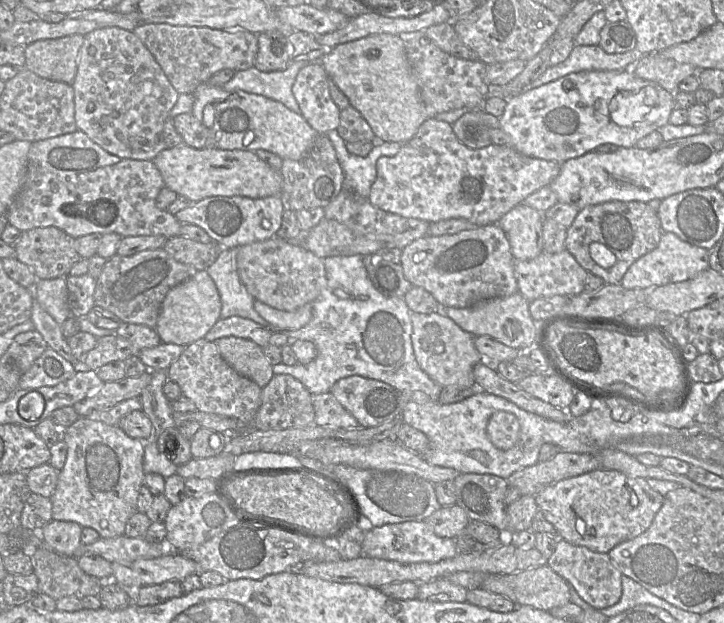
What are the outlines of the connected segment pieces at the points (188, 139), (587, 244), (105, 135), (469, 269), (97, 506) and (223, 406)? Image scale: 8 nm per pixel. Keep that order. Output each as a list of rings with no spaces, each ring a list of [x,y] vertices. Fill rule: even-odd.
[[[183,113],[173,118],[177,132],[182,136],[184,143],[195,149],[215,147],[215,138],[211,128],[203,123],[192,113]]]
[[[609,201],[581,209],[567,229],[565,244],[587,272],[602,278],[606,284],[620,284],[628,268],[657,247],[662,233],[657,212],[647,203]]]
[[[111,26],[84,35],[72,84],[77,130],[120,159],[152,160],[166,148],[163,128],[179,93],[130,30]]]
[[[498,224],[477,226],[456,234],[418,238],[402,249],[401,265],[405,278],[413,286],[430,292],[441,307],[467,308],[483,300],[508,297],[518,292],[514,257],[507,235]]]
[[[79,417],[71,426],[61,431],[62,441],[66,445],[66,458],[50,497],[52,520],[71,521],[82,528],[93,528],[101,538],[125,535],[128,520],[138,511],[139,490],[144,484],[144,443],[128,436],[119,426],[110,426],[88,417]]]
[[[204,337],[184,346],[180,357],[170,365],[166,373],[169,380],[178,384],[182,396],[195,404],[197,411],[234,418],[240,424],[252,429],[252,421],[261,405],[262,388],[235,371],[223,359],[215,342]]]

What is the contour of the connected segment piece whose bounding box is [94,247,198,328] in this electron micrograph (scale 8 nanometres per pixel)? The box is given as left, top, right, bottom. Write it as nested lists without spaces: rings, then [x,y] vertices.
[[[163,247],[128,256],[115,255],[107,259],[96,280],[94,302],[114,313],[123,322],[155,328],[167,293],[197,271],[193,265],[175,260]]]

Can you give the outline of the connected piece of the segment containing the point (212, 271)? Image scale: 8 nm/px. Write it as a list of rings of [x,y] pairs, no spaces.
[[[238,247],[223,248],[215,262],[206,270],[214,280],[222,302],[220,318],[240,316],[278,332],[254,309],[254,298],[241,282],[237,270]]]

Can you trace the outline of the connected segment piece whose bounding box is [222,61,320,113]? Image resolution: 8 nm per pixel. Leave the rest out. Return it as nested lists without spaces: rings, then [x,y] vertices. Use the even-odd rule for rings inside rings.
[[[291,61],[285,70],[262,72],[254,66],[235,72],[231,80],[222,87],[229,92],[245,91],[281,102],[295,113],[300,113],[299,105],[292,93],[292,86],[298,72],[309,63],[320,61]]]

